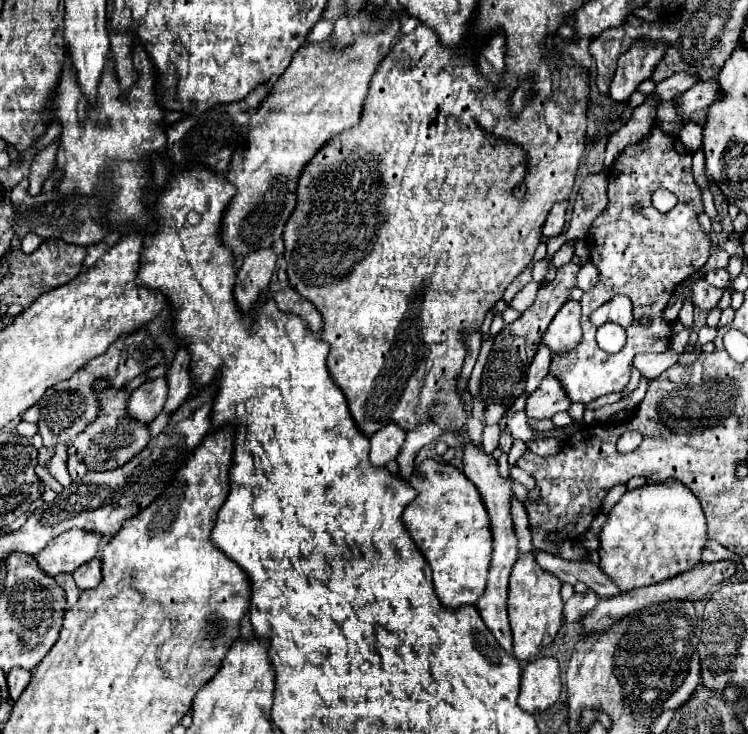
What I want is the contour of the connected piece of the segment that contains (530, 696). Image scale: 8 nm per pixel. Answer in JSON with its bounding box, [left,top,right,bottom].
[519,658,559,714]

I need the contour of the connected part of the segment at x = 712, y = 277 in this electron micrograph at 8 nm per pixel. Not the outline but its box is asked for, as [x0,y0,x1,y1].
[705,270,729,288]

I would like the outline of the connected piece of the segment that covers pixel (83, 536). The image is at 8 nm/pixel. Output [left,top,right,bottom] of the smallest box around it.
[35,528,103,576]

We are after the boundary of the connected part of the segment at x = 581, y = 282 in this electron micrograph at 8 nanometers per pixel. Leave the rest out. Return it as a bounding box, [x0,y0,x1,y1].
[577,262,599,292]

